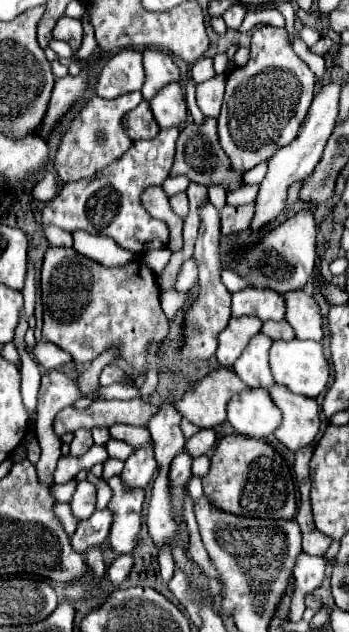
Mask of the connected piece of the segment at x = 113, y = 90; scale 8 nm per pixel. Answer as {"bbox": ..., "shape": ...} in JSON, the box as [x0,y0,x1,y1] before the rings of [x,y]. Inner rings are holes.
{"bbox":[95,49,145,99],"shape":[[[123,49],[113,55],[97,75],[95,93],[105,99],[115,99],[119,95],[139,91],[145,81],[143,57],[135,49]]]}

